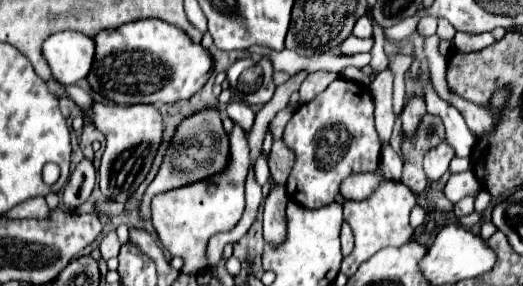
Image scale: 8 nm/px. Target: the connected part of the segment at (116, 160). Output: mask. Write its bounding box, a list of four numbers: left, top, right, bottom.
[80,102,162,202]

